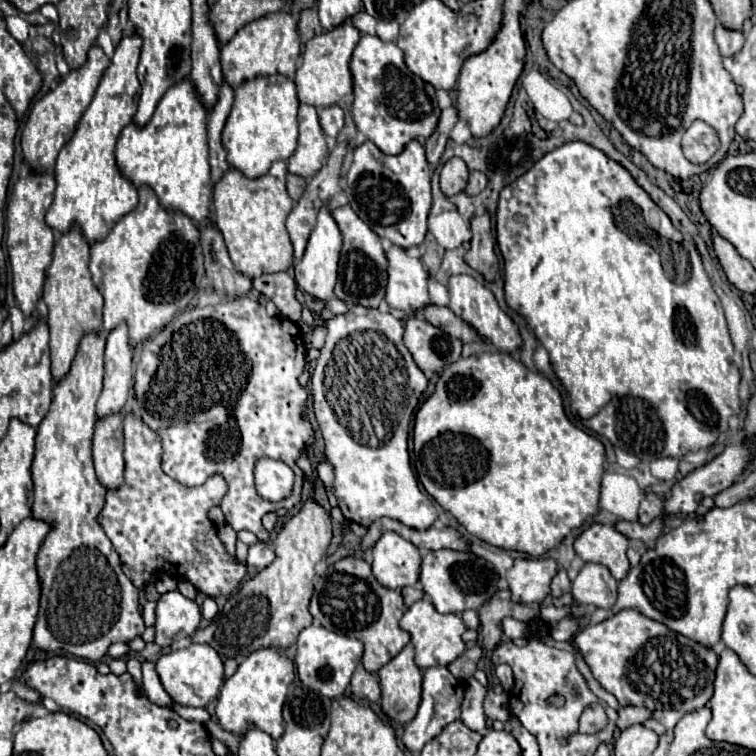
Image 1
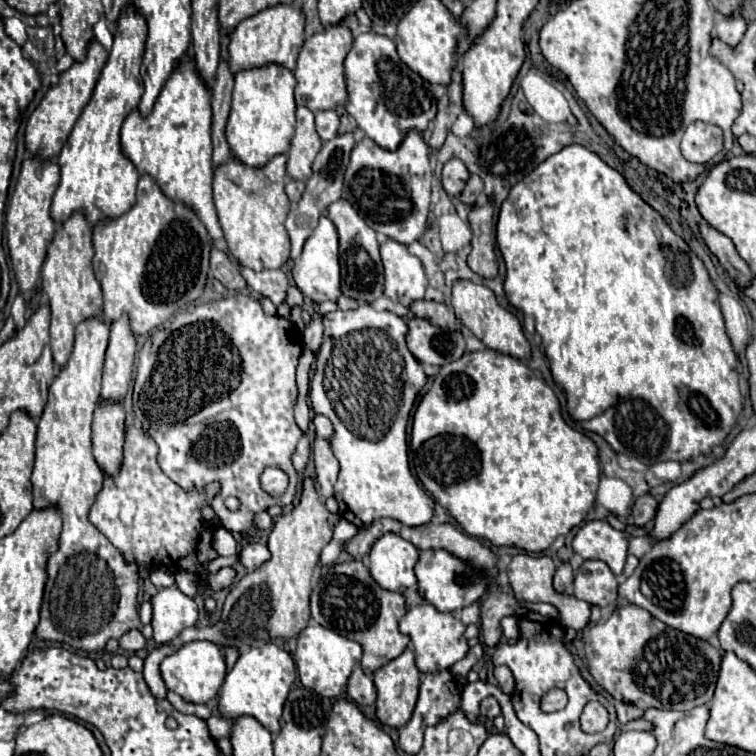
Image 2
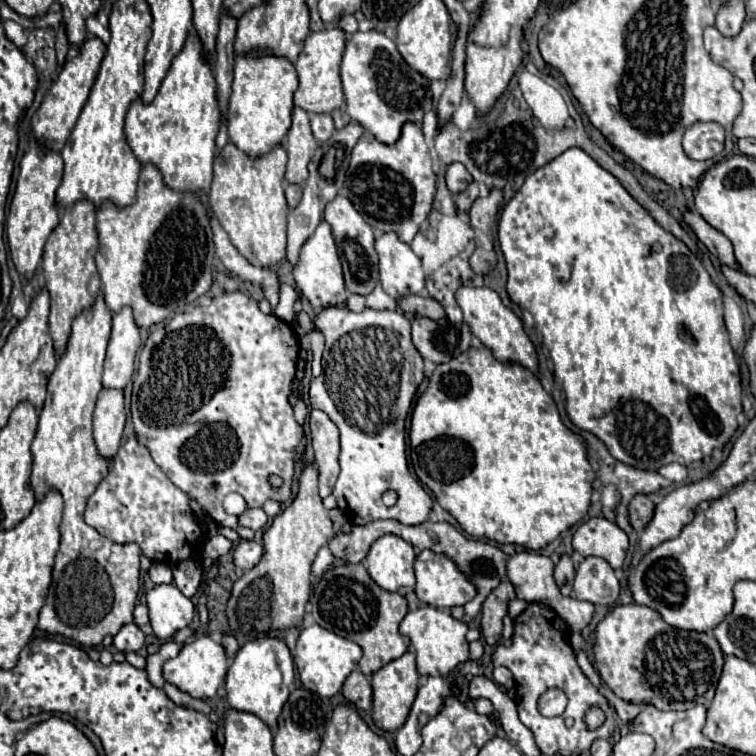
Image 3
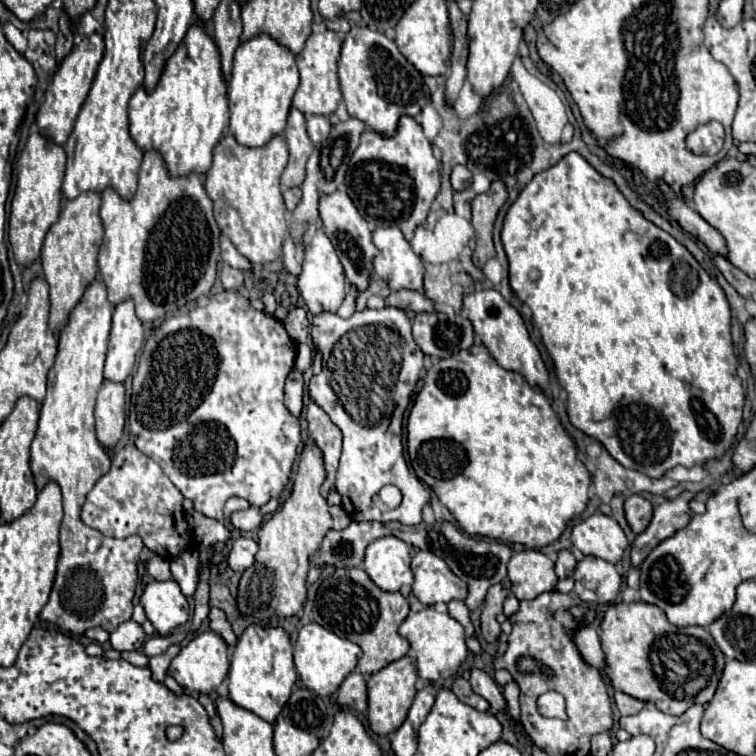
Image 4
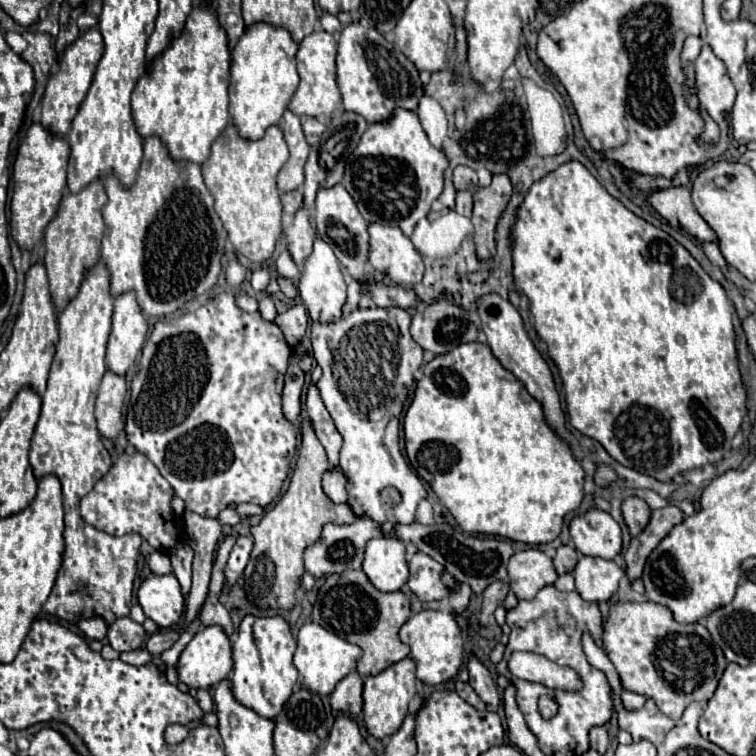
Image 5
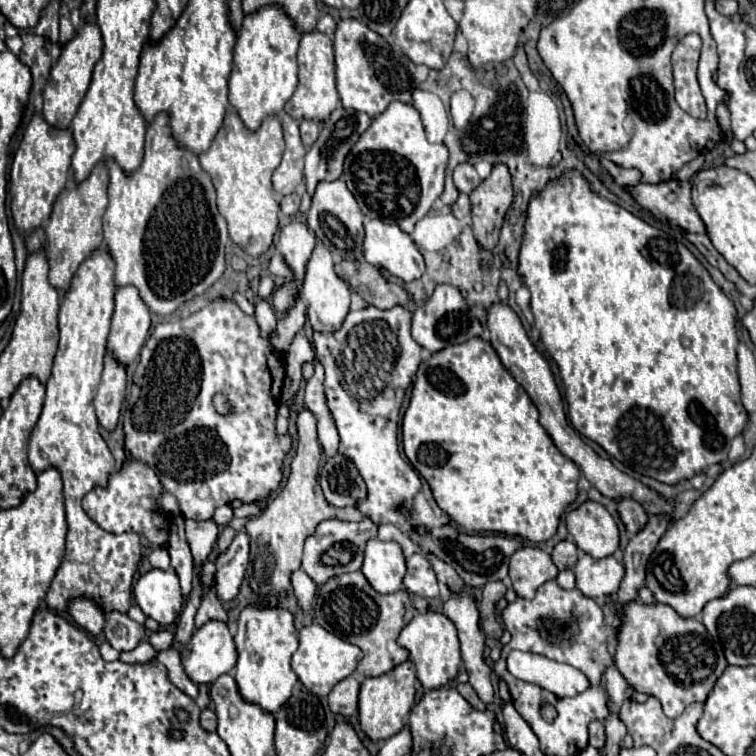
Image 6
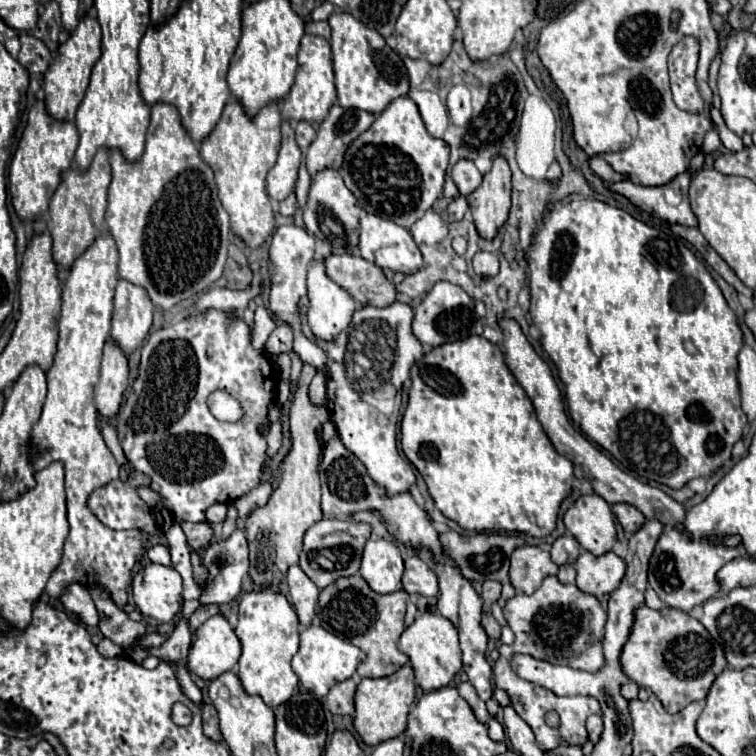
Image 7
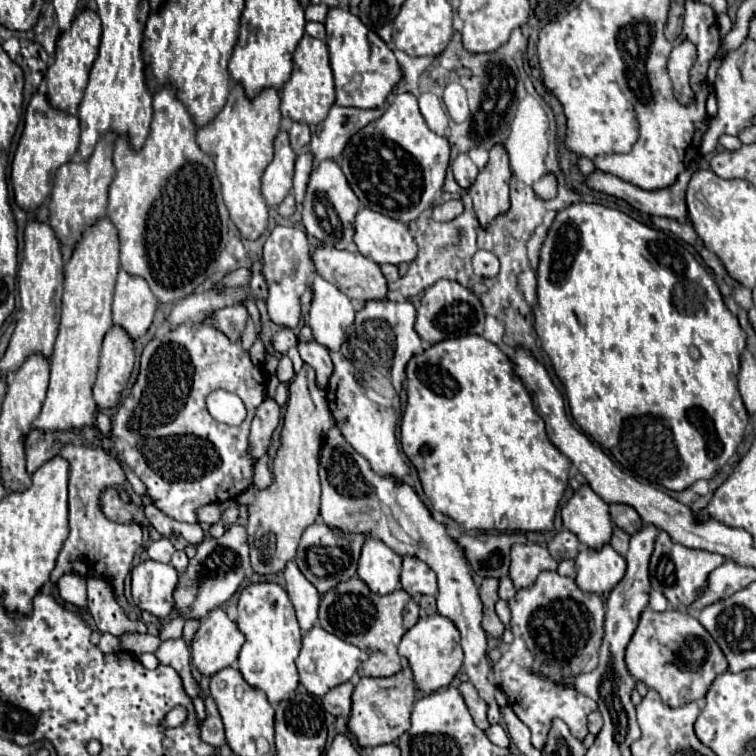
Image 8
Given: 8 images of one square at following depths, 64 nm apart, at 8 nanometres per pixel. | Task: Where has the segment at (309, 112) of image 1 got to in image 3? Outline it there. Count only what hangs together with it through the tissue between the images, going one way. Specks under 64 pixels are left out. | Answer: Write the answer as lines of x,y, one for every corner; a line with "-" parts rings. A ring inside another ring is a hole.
302,108
292,110
292,126
286,136
286,150
288,150
288,166
286,166
286,182
290,184
304,184
308,178
308,162
318,148
308,114

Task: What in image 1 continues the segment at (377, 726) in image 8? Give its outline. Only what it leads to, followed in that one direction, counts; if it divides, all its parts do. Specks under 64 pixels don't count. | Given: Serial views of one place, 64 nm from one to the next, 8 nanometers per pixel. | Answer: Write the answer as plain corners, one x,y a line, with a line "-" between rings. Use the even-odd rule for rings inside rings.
406,644
398,656
380,668
378,682
382,688
382,712
398,724
410,722
416,716
422,690
422,672
414,664
412,644

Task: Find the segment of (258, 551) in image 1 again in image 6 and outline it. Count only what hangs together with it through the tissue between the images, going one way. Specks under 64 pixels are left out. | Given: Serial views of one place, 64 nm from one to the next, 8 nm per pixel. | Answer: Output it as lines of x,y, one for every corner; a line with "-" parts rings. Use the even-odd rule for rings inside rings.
238,532
226,552
220,552
214,560
214,592
220,602
228,602
238,596
240,584
248,566
248,534

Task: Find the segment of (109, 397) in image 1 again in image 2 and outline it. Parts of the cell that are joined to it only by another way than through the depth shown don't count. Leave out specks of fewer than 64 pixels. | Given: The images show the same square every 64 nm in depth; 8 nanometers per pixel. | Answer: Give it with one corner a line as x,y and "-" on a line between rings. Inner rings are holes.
122,314
112,322
110,342
106,350
104,362
104,378
102,378
102,398
114,398
118,402
124,400
126,390
132,380
134,358
136,358
136,334
130,328
128,314

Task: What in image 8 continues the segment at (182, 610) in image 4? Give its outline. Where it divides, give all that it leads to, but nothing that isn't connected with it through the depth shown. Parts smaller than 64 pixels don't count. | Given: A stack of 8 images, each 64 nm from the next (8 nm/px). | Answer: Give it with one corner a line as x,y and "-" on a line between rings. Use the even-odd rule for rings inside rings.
148,558
132,568
132,600
140,610
166,618
172,612
172,590
176,582
178,572
172,564

